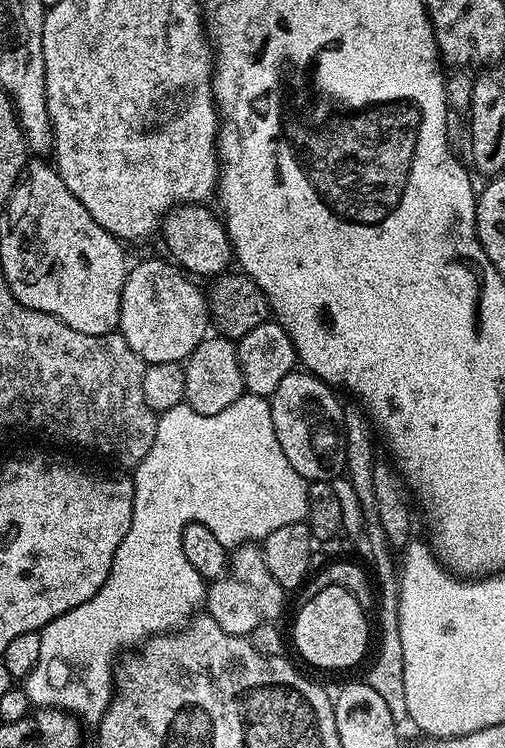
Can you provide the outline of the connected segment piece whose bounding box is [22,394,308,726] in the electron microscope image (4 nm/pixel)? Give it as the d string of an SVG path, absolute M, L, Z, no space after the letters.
M240 395L232 405L227 406L218 414L198 414L185 402L159 413L156 421L154 446L150 446L150 452L146 454L146 458L142 458L142 462L136 465L132 485L134 486L134 514L130 522L130 530L126 534L126 538L122 538L122 542L114 554L112 569L102 586L102 590L98 590L98 594L94 594L94 598L90 598L90 602L82 602L82 606L62 614L56 620L51 620L45 628L40 629L38 633L40 657L37 658L36 665L33 666L32 673L28 676L28 681L23 681L22 684L24 693L31 698L33 705L40 708L63 708L65 712L71 712L77 718L83 718L85 721L88 719L92 726L99 725L100 720L106 714L108 703L112 701L114 691L112 663L117 659L116 652L122 651L128 643L132 643L132 646L139 646L149 636L179 629L187 624L193 616L197 615L199 608L196 607L199 604L201 607L205 603L206 581L198 574L198 570L194 570L194 566L190 566L190 562L186 562L186 554L182 554L182 530L187 524L205 524L214 534L214 538L218 538L218 542L222 542L225 546L239 546L249 542L263 541L264 537L274 530L279 530L281 526L298 524L307 521L308 518L308 511L306 510L308 484L304 477L298 474L298 470L294 470L294 466L290 466L290 462L278 442L278 434L274 434L271 403L262 396Z

